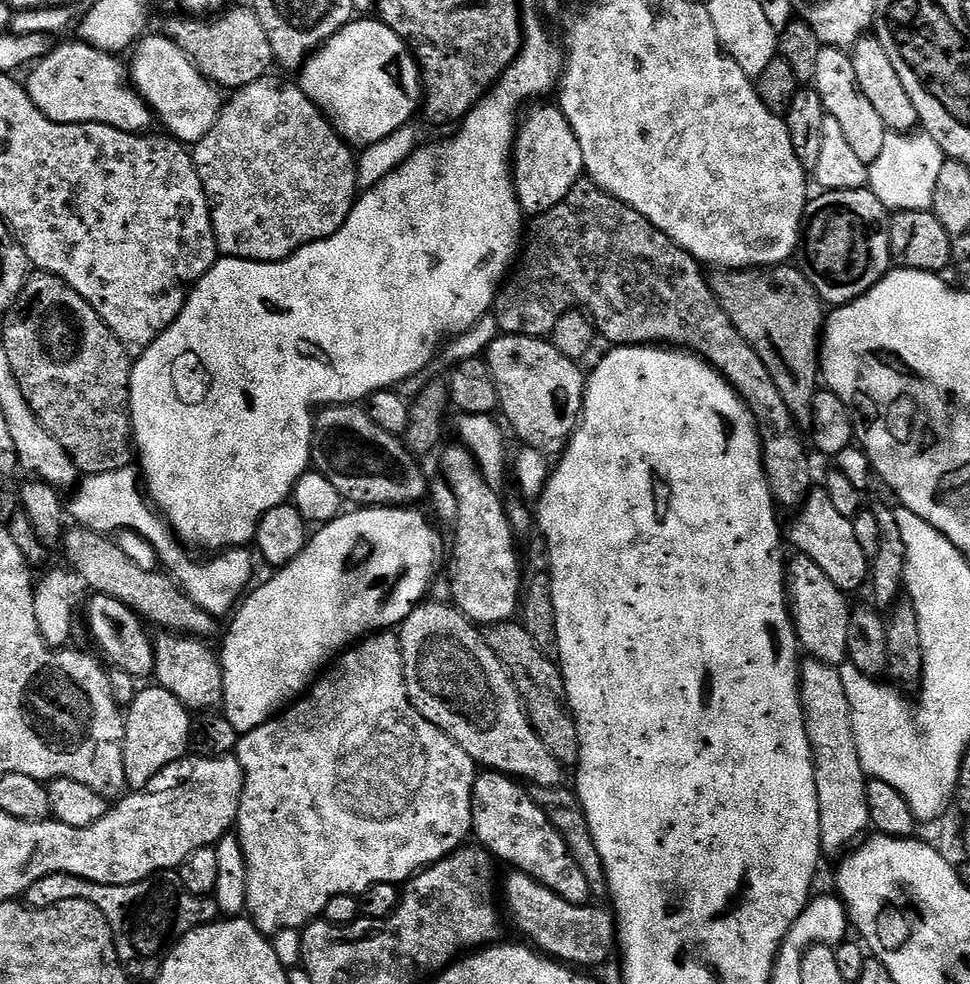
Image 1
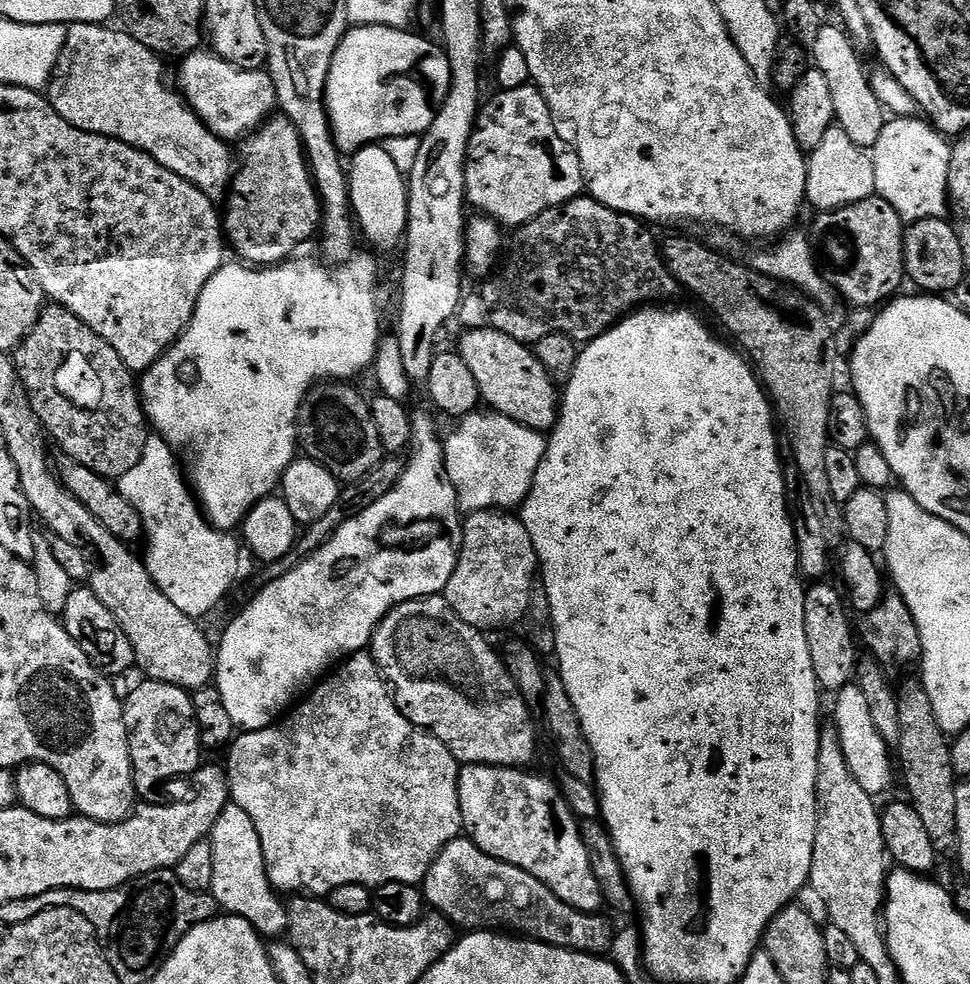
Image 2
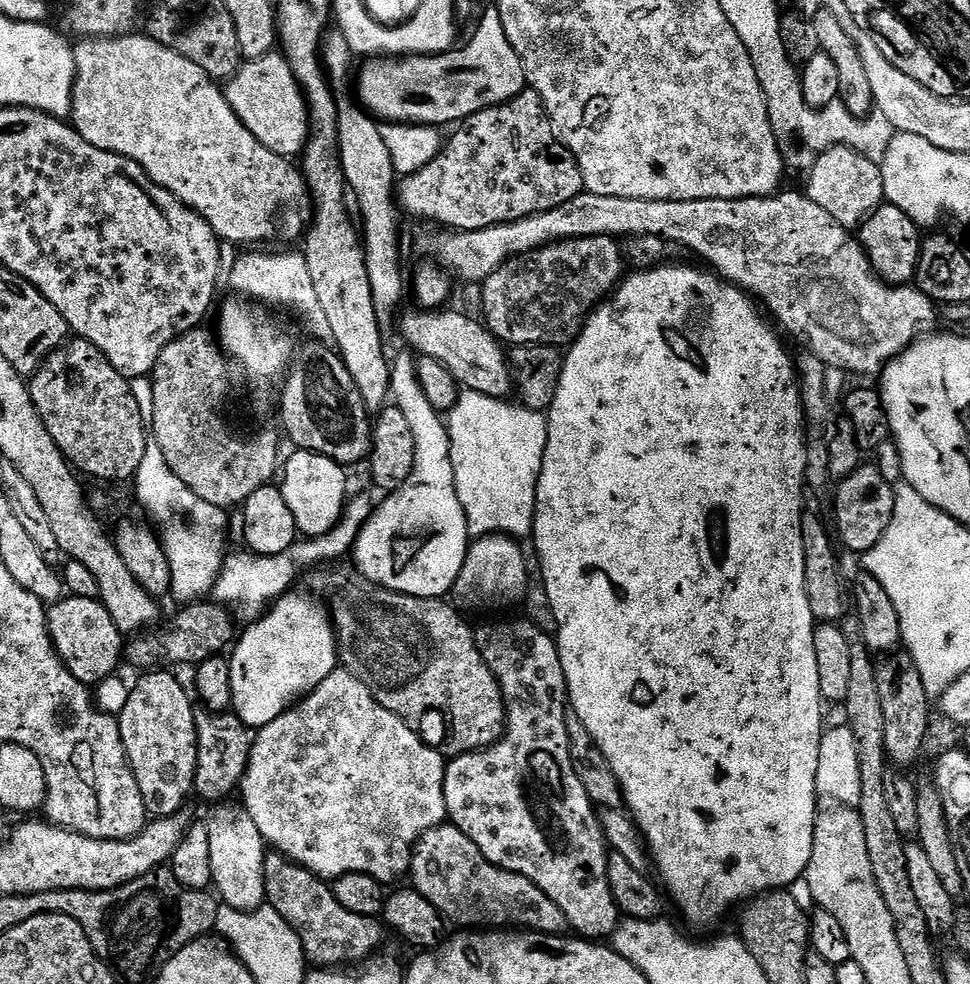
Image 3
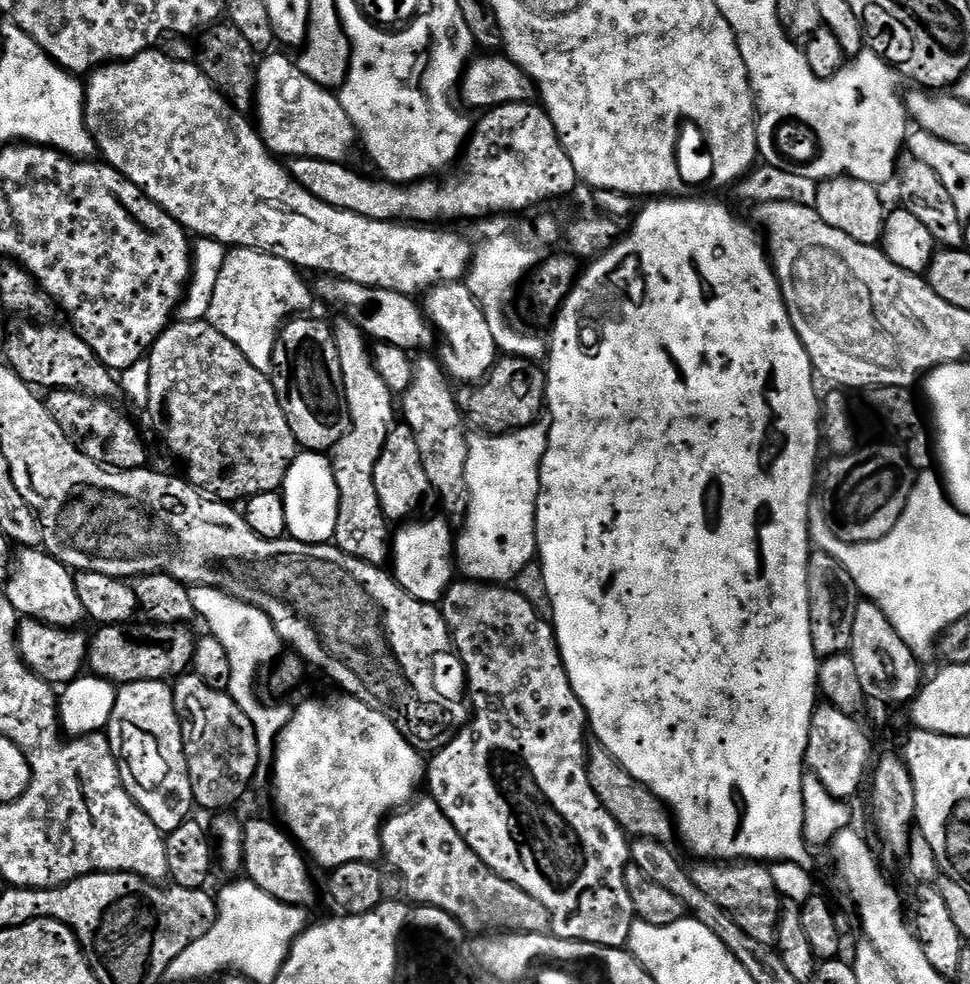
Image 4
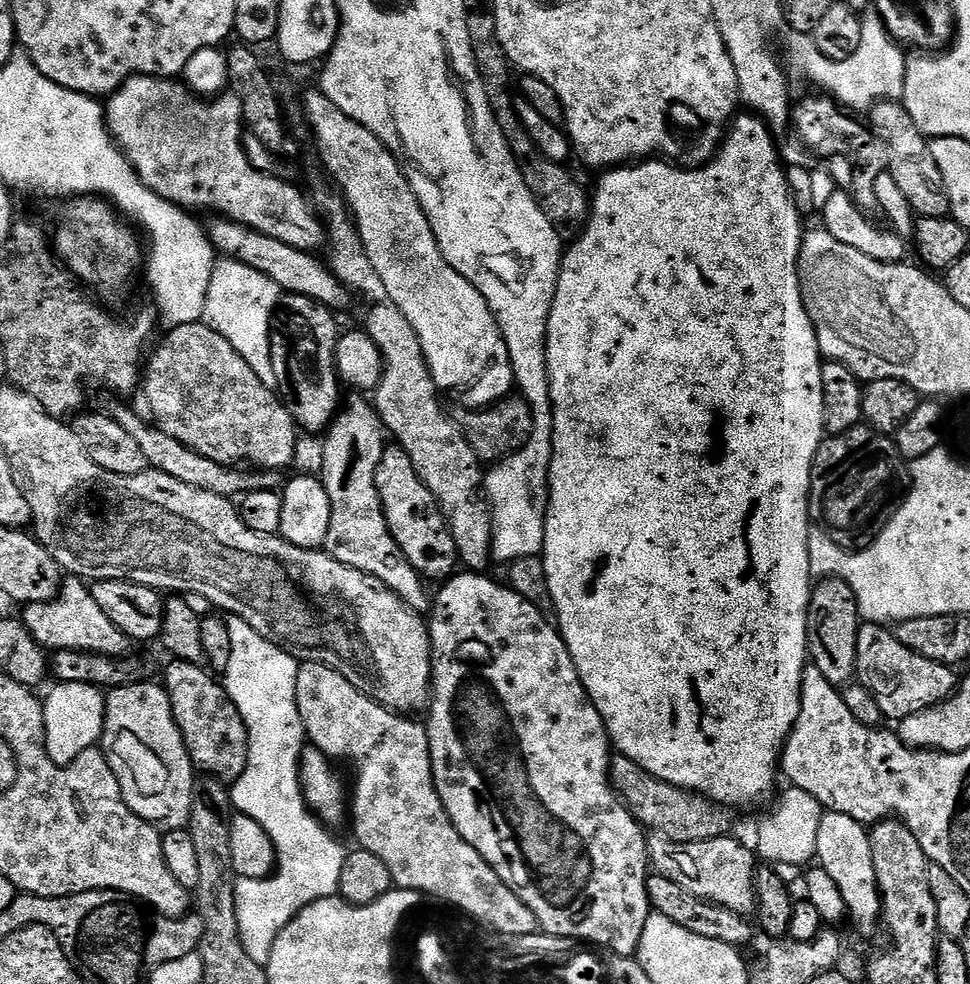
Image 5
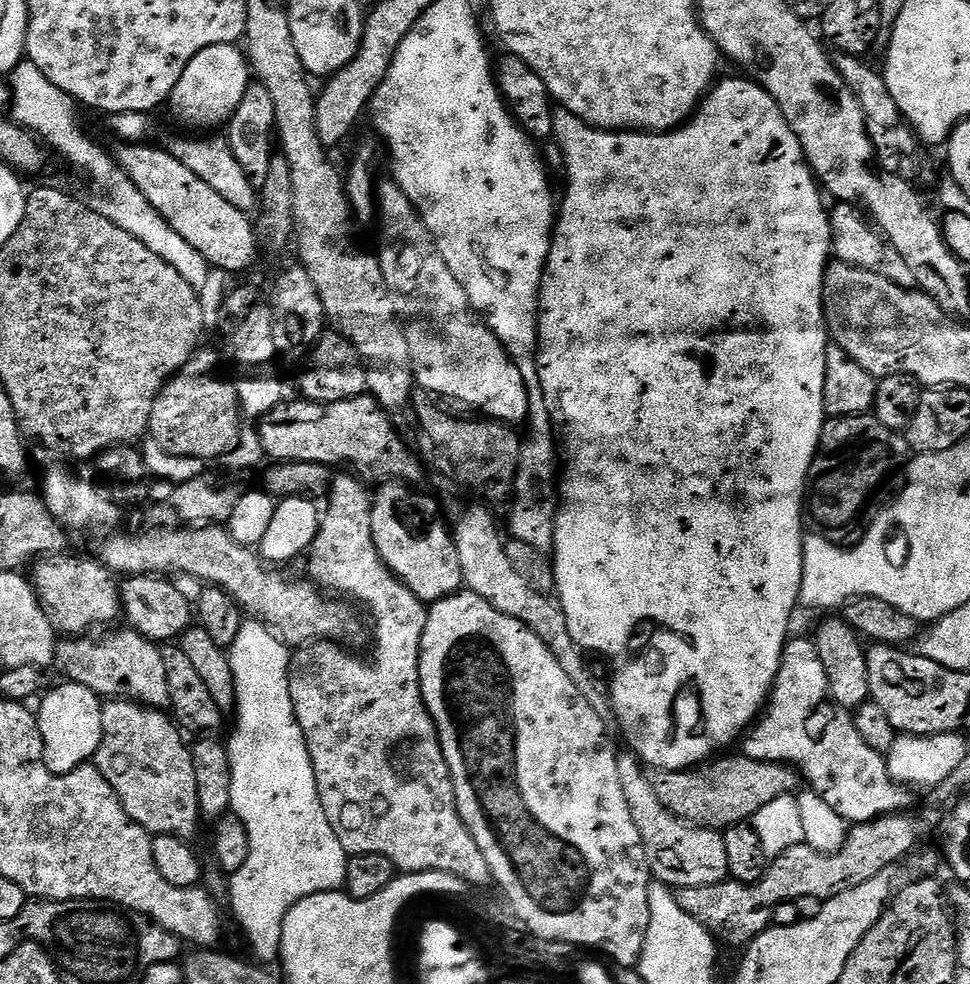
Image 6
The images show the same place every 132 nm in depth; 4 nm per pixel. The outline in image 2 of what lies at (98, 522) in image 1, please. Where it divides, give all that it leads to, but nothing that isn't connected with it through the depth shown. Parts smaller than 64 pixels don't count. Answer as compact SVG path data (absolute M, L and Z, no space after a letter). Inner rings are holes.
M159 434L149 435L142 458L138 462L138 466L134 466L134 470L130 470L130 474L120 477L118 487L122 495L128 499L130 506L134 506L134 510L138 510L138 514L144 523L144 536L148 540L148 556L146 555L146 563L148 565L148 572L154 578L157 588L162 590L162 594L166 594L166 598L170 598L170 602L174 602L174 606L178 606L178 610L182 610L182 614L193 618L201 618L207 612L212 612L224 600L224 595L232 588L232 583L236 580L236 575L240 572L240 548L242 552L242 544L239 539L235 540L235 535L232 532L221 532L220 529L208 523L208 517L204 515L197 497L194 495L193 489L190 487L189 481L180 473L180 468L176 465L176 456L173 445L169 444L163 436Z

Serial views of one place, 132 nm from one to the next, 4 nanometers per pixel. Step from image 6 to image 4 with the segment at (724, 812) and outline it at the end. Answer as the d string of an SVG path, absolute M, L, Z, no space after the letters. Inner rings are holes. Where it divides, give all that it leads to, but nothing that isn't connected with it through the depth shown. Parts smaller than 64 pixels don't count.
M592 742L586 748L588 754L588 777L590 786L594 786L594 794L598 794L598 802L606 806L610 818L618 822L632 838L650 838L659 844L671 845L672 839L677 839L678 833L672 818L672 813L664 807L663 802L655 796L642 782L632 777L624 767L600 744Z

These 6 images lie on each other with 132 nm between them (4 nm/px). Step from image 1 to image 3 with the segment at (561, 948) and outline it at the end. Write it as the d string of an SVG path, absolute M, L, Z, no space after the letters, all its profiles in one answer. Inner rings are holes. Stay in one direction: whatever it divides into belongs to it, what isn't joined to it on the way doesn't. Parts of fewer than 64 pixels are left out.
M451 822L426 830L426 834L416 841L412 849L411 876L411 887L420 891L422 898L437 908L445 921L452 923L453 920L460 930L527 930L543 932L545 936L559 936L568 928L566 914L562 914L562 910L558 910L558 906L554 906L554 902L550 902L550 898L530 882L530 878L491 864L482 850L478 850L478 846L474 846L474 842L470 842L470 838Z

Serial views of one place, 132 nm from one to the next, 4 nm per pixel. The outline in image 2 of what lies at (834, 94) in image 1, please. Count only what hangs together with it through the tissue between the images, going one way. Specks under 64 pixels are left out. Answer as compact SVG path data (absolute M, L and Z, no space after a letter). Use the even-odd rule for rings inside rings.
M826 26L818 34L818 38L810 50L811 59L822 74L826 74L830 94L834 98L835 123L859 148L870 150L878 142L878 134L882 134L886 123L886 110L878 102L872 89L869 69L864 69L860 61L861 53L852 43L851 37L843 27Z

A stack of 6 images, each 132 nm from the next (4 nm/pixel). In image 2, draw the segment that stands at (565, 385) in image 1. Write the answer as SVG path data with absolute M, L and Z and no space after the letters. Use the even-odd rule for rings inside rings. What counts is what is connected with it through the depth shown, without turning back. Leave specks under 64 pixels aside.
M491 326L470 329L465 331L463 335L464 337L461 338L460 345L458 345L458 351L462 362L466 362L466 366L470 366L471 372L474 373L481 401L485 405L489 404L492 407L489 409L493 413L510 418L527 428L533 428L536 432L551 433L552 429L556 427L560 415L562 396L558 391L557 381L546 370L546 366L542 366L535 351L529 345L518 342Z

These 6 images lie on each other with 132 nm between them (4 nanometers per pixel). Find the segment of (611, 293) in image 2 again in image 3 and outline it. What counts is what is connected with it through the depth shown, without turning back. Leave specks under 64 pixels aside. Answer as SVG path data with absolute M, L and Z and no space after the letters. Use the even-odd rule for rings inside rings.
M613 237L555 240L544 248L506 261L482 282L482 320L504 346L568 346L625 275L624 249Z

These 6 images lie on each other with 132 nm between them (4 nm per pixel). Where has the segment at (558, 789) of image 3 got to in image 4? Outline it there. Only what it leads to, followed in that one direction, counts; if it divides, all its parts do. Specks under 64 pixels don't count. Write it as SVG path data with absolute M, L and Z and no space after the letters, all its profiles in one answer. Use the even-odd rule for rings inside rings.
M460 578L460 579L457 579L457 580L456 580L456 581L455 581L455 582L453 582L453 583L452 583L452 585L451 585L451 586L449 586L449 588L448 588L448 591L447 591L447 592L445 592L445 593L444 593L444 599L443 599L443 601L442 601L442 611L443 611L443 614L444 614L444 621L446 621L446 622L447 622L447 623L448 623L448 631L449 631L449 632L451 632L451 634L452 634L452 644L453 644L453 645L454 645L454 648L455 648L455 651L456 651L456 652L457 652L457 653L458 653L458 655L459 655L459 657L460 657L460 661L462 661L462 663L463 663L463 664L464 664L464 670L465 670L465 673L466 673L466 692L467 692L467 695L468 695L468 696L469 696L469 697L470 697L470 708L471 708L471 711L472 711L472 712L473 712L473 713L474 713L474 715L473 715L473 716L472 716L472 717L471 717L471 719L469 719L469 721L468 721L468 723L467 723L467 724L465 724L465 725L464 725L464 727L463 727L463 728L461 728L461 729L460 729L460 731L459 731L459 732L457 732L457 733L456 733L456 735L455 735L455 736L453 736L453 737L452 737L452 740L451 740L451 742L450 742L450 743L449 743L449 744L448 744L448 745L446 745L446 746L445 746L445 747L444 747L444 748L441 748L441 749L440 749L440 751L439 751L439 752L437 752L437 753L435 753L435 755L433 755L433 756L432 756L432 757L431 757L431 759L432 759L432 760L431 760L431 759L429 759L429 760L428 760L428 761L427 761L427 764L426 764L426 788L429 788L429 790L430 790L430 791L432 791L432 792L429 792L429 793L430 793L430 796L431 796L431 799L434 799L434 800L436 800L436 801L437 801L437 802L438 802L438 806L439 806L439 807L440 807L440 809L442 809L442 810L443 810L443 812L444 812L444 813L445 813L445 814L446 814L446 818L450 818L450 822L451 822L451 823L452 823L452 825L453 825L453 826L454 826L454 830L458 830L458 834L462 834L462 838L463 838L463 839L464 839L464 841L465 841L465 842L467 842L467 844L468 844L468 845L469 845L469 846L470 846L470 850L474 850L474 854L478 854L478 858L482 858L482 862L486 862L486 866L490 866L490 870L494 870L494 871L495 871L495 872L497 872L497 873L498 873L498 875L500 875L500 876L501 876L501 877L502 877L502 878L506 878L506 879L507 879L507 880L509 880L509 881L510 881L510 882L514 882L514 886L518 886L518 887L519 887L519 888L521 888L521 889L522 889L522 890L526 890L526 894L530 894L530 898L538 898L538 902L542 902L542 906L546 906L546 910L547 910L547 911L548 911L548 913L549 913L549 914L550 914L550 918L551 918L551 919L552 919L552 927L551 927L551 929L550 929L550 932L551 932L551 935L553 935L553 936L557 936L557 937L558 937L558 938L562 938L562 939L563 939L563 940L577 940L577 941L578 941L578 942L590 942L590 943L591 943L591 944L597 944L597 945L598 945L598 946L602 946L602 947L603 947L603 948L624 948L624 947L625 947L625 945L627 945L627 942L628 942L628 939L629 939L629 938L630 938L630 926L631 926L631 925L632 925L632 924L633 924L633 923L634 923L634 922L635 922L635 920L637 920L637 918L636 918L636 911L635 911L635 910L634 910L634 902L632 902L632 901L631 901L631 900L630 900L630 890L628 890L628 889L627 889L627 888L626 888L626 870L627 870L627 869L628 869L628 866L629 866L629 863L630 863L630 837L629 837L629 835L628 835L628 833L627 833L627 832L625 832L625 831L624 831L624 829L622 829L622 828L620 828L620 827L619 827L619 826L618 826L618 822L617 822L617 821L616 821L616 820L615 820L615 819L614 819L614 818L610 818L610 814L609 814L609 813L608 813L608 811L607 811L607 810L606 810L606 806L602 806L602 802L598 802L598 794L594 794L594 786L590 786L590 778L589 778L589 777L588 777L588 754L587 754L587 751L586 751L586 739L585 739L585 740L584 740L584 732L585 732L585 736L586 736L586 729L587 729L587 728L588 728L588 715L587 715L587 714L586 714L586 710L585 710L585 709L584 709L584 707L583 707L583 706L582 706L582 702L578 702L578 694L574 694L574 690L573 690L573 689L572 689L572 687L571 687L571 686L570 686L570 678L569 678L569 677L568 677L568 675L567 675L567 674L566 674L566 666L565 666L565 665L564 665L564 663L563 663L563 662L562 662L562 658L561 658L561 657L560 657L560 648L559 648L559 646L557 646L557 644L556 644L556 634L555 634L555 631L554 631L554 629L553 629L553 627L552 627L552 625L551 625L551 623L549 623L549 621L548 621L548 620L547 620L547 619L545 619L545 617L543 617L543 616L539 616L539 614L537 614L537 613L536 613L536 611L535 611L535 610L534 610L534 606L530 606L530 602L526 602L526 598L522 598L522 594L521 594L521 593L520 593L520 592L518 592L518 591L516 591L516 589L515 589L515 587L512 587L512 586L501 586L501 585L499 585L499 584L481 584L481 583L479 583L479 582L477 582L477 581L475 581L475 580L465 580L465 579L463 579L463 578Z

